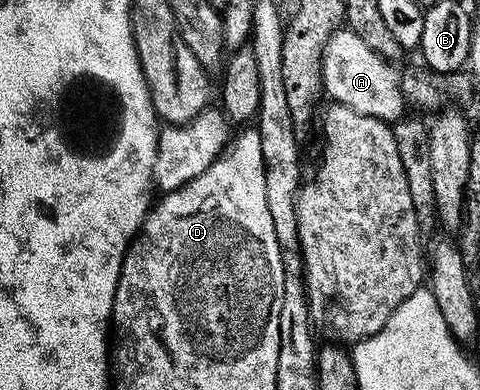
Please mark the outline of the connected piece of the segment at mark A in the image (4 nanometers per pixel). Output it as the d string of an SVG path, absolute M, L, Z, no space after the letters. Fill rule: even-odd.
M340 27L331 34L330 40L321 47L321 87L339 105L346 106L359 115L387 117L386 90L392 89L398 78L398 68L387 62L378 53L368 48L364 40L347 27Z

